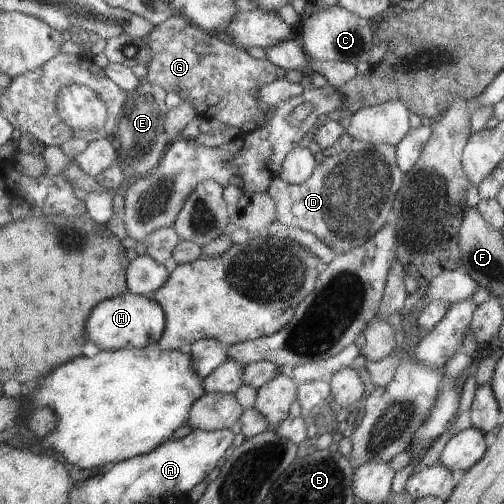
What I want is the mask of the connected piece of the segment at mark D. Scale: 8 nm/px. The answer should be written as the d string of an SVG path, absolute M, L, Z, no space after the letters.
M352 139L345 150L323 157L321 162L315 165L311 174L300 184L290 184L279 177L273 177L264 191L274 202L274 220L285 226L295 226L299 228L298 230L309 230L307 232L311 232L337 256L341 252L347 252L365 244L385 222L389 221L392 202L395 193L399 190L399 185L402 184L402 178L403 173L395 164L394 145L365 144L360 140Z

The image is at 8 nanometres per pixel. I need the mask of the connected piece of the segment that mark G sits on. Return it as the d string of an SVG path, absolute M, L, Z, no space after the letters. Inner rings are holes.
M173 13L168 19L154 26L145 36L150 58L144 79L162 88L165 93L174 92L181 99L191 101L205 119L219 120L226 126L237 126L253 120L259 125L263 120L264 108L258 104L257 92L264 84L285 76L285 69L271 64L267 59L255 59L245 52L244 47L226 40L224 37L209 34L190 23L186 18Z

